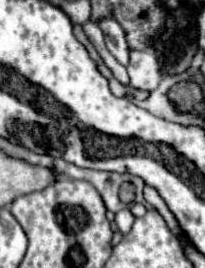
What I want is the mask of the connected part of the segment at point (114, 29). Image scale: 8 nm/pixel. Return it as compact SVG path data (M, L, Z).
M100 19L98 25L100 25L100 29L104 31L104 39L106 39L108 51L116 57L118 63L122 63L122 65L126 67L128 61L130 61L130 49L128 49L128 45L126 45L122 27L120 27L116 21L106 21L106 19Z

